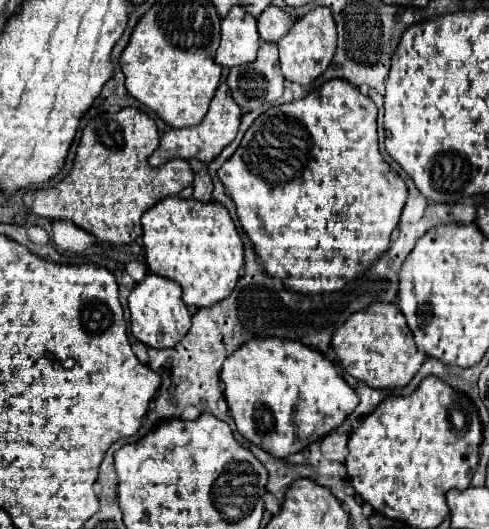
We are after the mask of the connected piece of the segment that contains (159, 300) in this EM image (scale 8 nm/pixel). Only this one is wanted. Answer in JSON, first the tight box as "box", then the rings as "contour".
{"box":[129,274,191,348],"contour":[[[147,274],[145,280],[135,284],[129,294],[131,312],[131,332],[133,336],[151,348],[171,348],[175,346],[191,326],[191,314],[181,300],[181,288],[173,280]]]}

